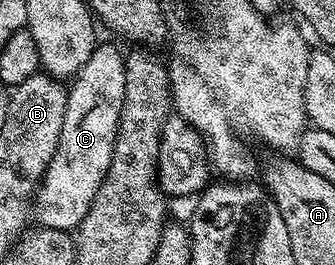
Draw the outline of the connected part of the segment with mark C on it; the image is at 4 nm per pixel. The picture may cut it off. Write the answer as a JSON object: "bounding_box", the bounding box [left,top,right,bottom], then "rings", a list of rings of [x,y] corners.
{"bounding_box":[33,43,125,232],"rings":[[[100,43],[93,54],[89,54],[89,62],[85,62],[74,77],[72,84],[75,85],[70,85],[59,149],[53,154],[33,201],[42,227],[71,232],[89,212],[113,158],[125,95],[124,57],[124,53],[119,53],[113,45]]]}

